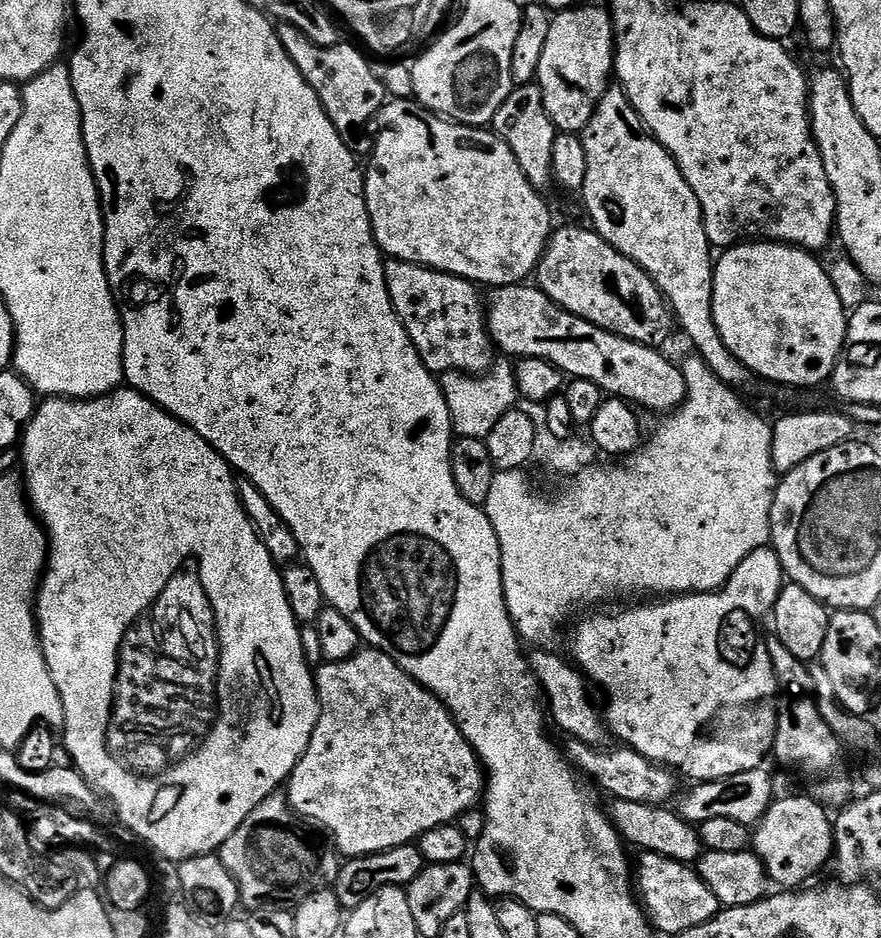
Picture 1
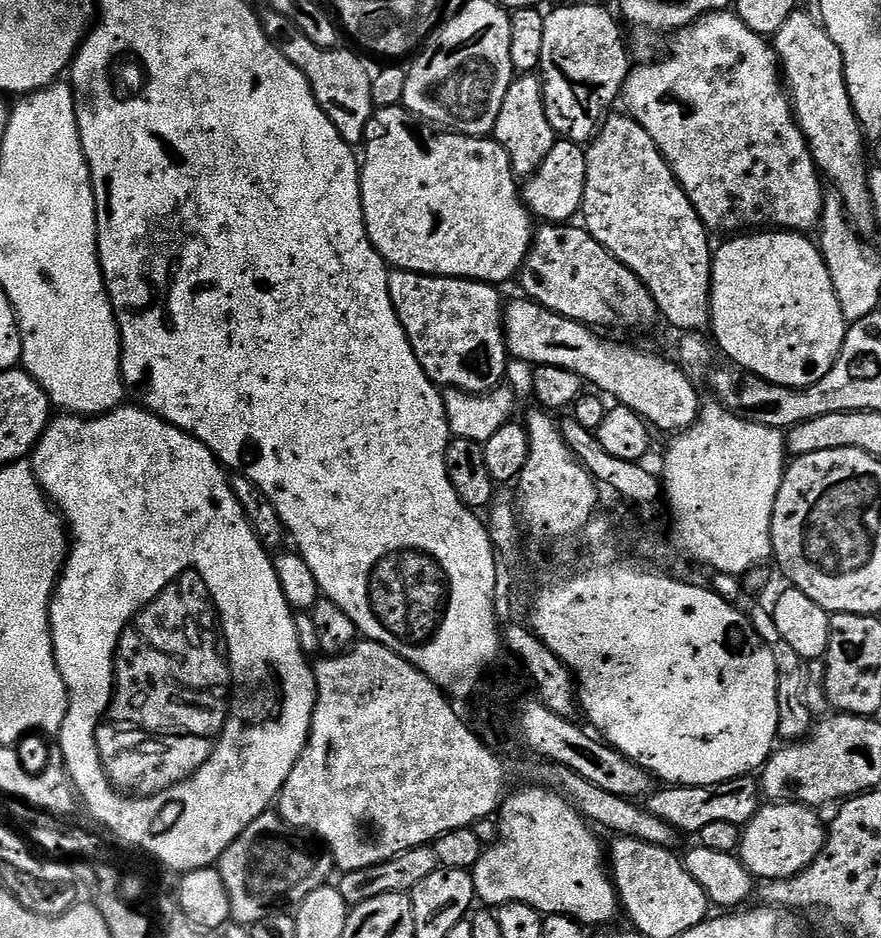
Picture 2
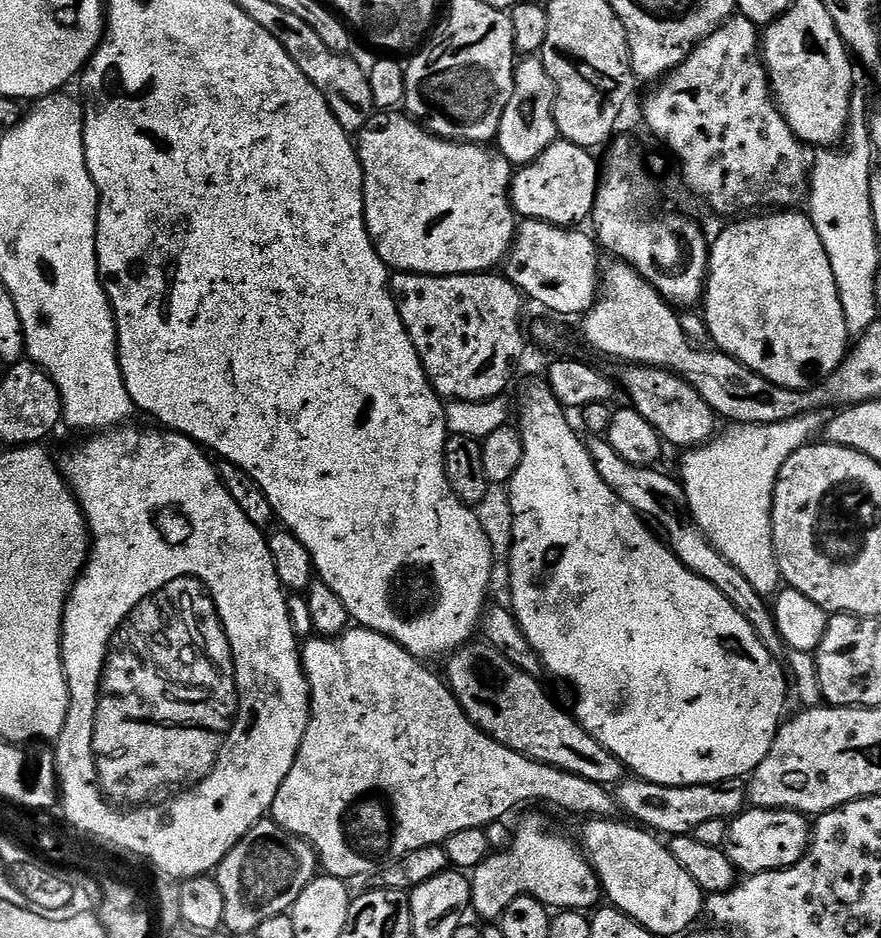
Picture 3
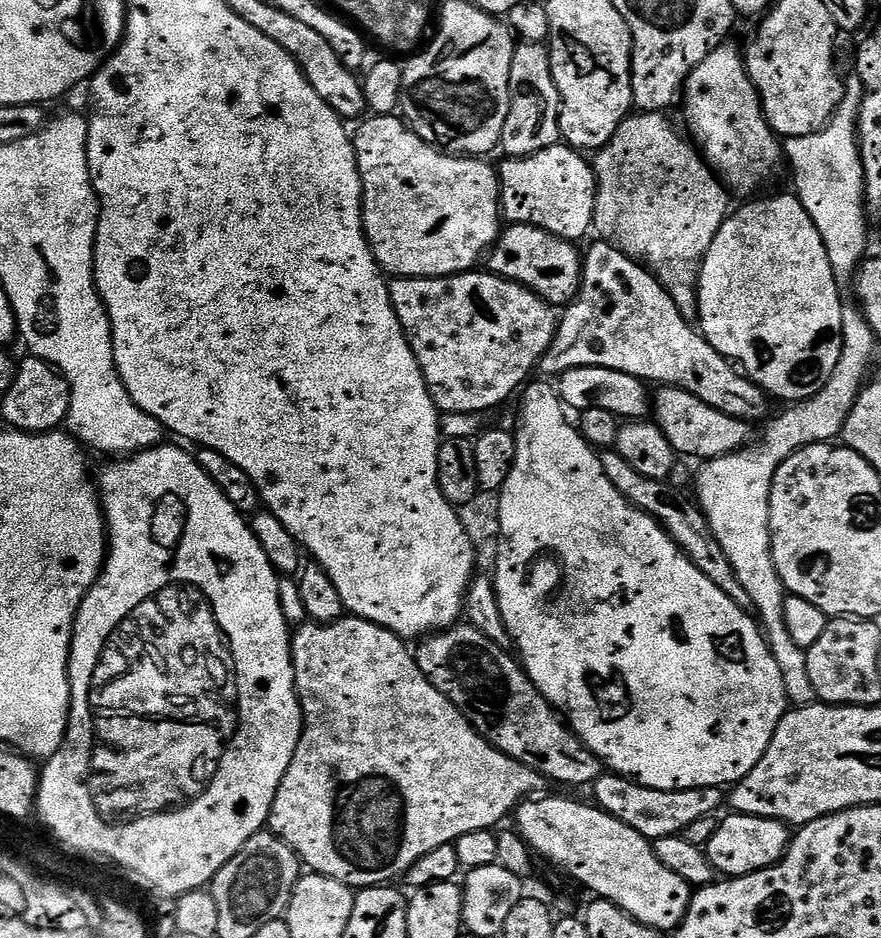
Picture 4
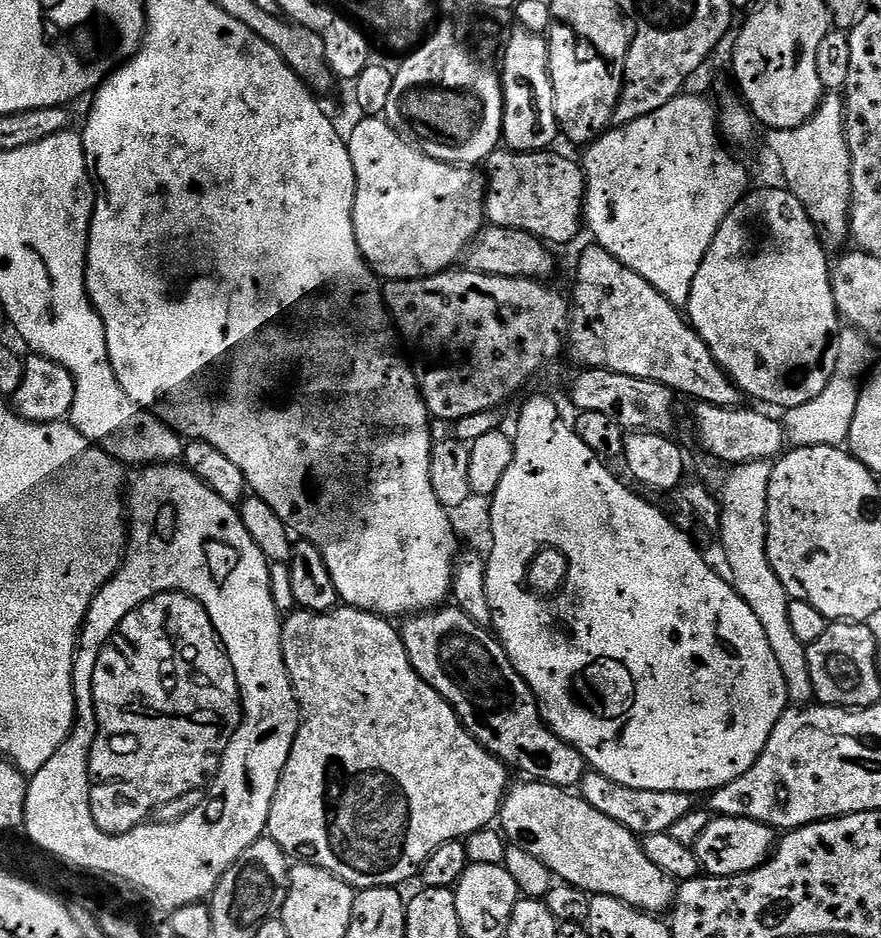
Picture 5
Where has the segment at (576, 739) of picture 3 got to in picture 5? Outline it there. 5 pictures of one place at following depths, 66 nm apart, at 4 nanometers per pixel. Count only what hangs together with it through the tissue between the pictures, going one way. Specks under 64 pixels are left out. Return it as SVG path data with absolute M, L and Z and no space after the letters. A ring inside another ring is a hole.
M441 606L431 612L412 614L403 621L404 645L414 670L456 711L456 716L463 722L465 730L487 752L492 752L508 765L509 769L516 771L517 768L518 771L525 772L528 775L525 777L532 782L575 789L584 779L584 755L573 744L568 744L548 729L530 686L518 674L499 639L490 634L485 625L474 622L474 618L467 616L459 606L448 607Z

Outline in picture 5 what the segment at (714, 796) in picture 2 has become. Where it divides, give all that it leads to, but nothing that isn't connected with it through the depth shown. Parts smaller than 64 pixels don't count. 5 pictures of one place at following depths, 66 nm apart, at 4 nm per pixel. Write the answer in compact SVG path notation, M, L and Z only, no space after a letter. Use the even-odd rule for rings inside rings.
M591 770L585 771L584 779L578 785L578 795L590 806L594 806L594 810L606 814L606 818L614 818L618 826L626 826L626 830L641 838L671 833L674 824L694 810L693 797L689 793L634 790L634 786L622 786L622 782L610 782L610 778Z

